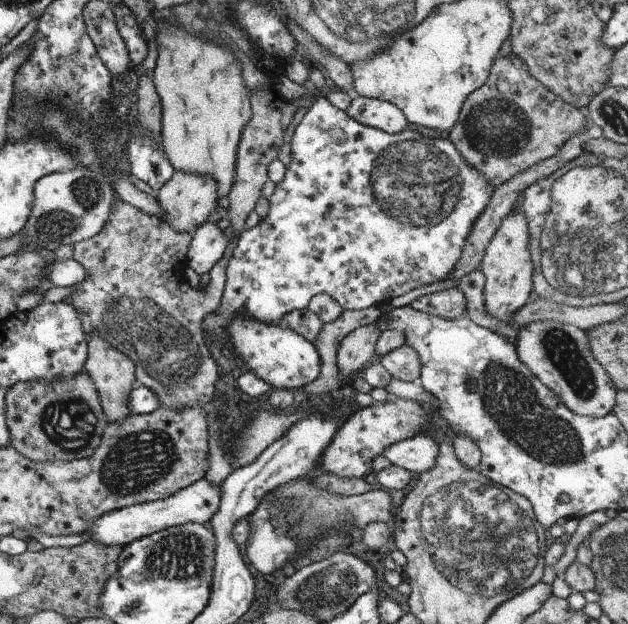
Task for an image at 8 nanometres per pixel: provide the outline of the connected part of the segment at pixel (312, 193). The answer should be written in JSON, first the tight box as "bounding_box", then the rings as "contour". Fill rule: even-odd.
{"bounding_box":[199,92,495,345],"contour":[[[312,92],[306,102],[307,112],[296,126],[290,140],[290,162],[285,167],[284,178],[275,184],[272,195],[267,200],[268,212],[254,227],[248,230],[242,229],[239,233],[232,256],[226,263],[226,278],[218,308],[199,319],[202,333],[220,341],[223,345],[227,345],[225,341],[228,340],[226,326],[236,316],[248,316],[266,324],[276,323],[287,312],[307,308],[309,300],[320,293],[332,296],[342,310],[366,310],[370,306],[388,302],[418,286],[446,279],[446,276],[454,270],[456,260],[460,258],[464,240],[472,224],[476,217],[480,216],[480,212],[484,212],[484,208],[488,206],[490,195],[495,189],[492,188],[492,184],[488,184],[488,180],[480,172],[464,162],[464,158],[448,138],[432,138],[408,128],[396,134],[388,134],[380,129],[368,127],[350,118],[345,111],[334,108],[325,96],[318,92]]]}

